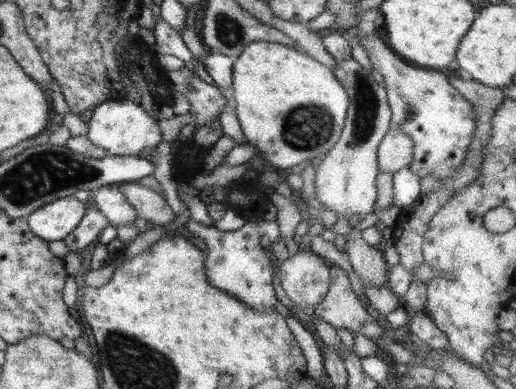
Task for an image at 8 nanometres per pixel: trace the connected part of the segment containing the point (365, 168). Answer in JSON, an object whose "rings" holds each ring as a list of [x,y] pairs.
{"rings":[[[352,58],[349,61],[338,61],[333,69],[333,75],[347,92],[350,104],[340,138],[328,154],[314,165],[317,194],[315,199],[326,209],[335,211],[338,217],[349,220],[352,215],[359,215],[364,219],[367,213],[374,212],[377,199],[376,177],[380,171],[378,146],[392,124],[392,111],[386,90]]]}

